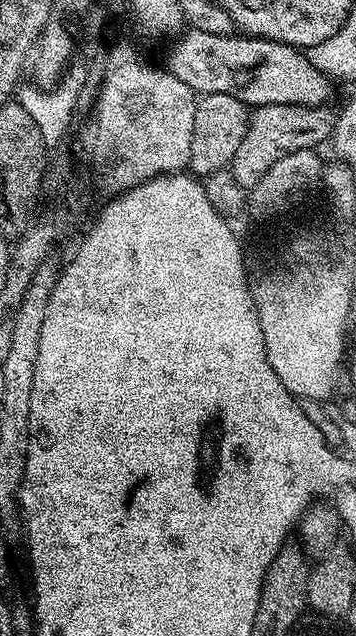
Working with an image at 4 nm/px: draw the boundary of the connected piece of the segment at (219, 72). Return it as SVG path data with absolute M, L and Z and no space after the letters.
M195 28L183 31L183 33L182 37L179 35L173 41L175 44L171 46L170 53L166 56L164 67L167 72L170 72L176 78L180 78L180 82L184 82L184 86L188 86L196 94L201 94L202 96L207 96L208 94L232 94L232 98L240 98L240 102L244 102L247 106L253 106L255 109L266 107L269 104L299 104L302 107L314 108L318 105L325 105L329 101L330 84L332 85L331 77L326 76L317 66L311 64L310 57L305 51L293 48L290 44L281 44L275 40L262 40L258 36L245 34L231 34L228 36L224 34L204 34L204 30L196 30Z

